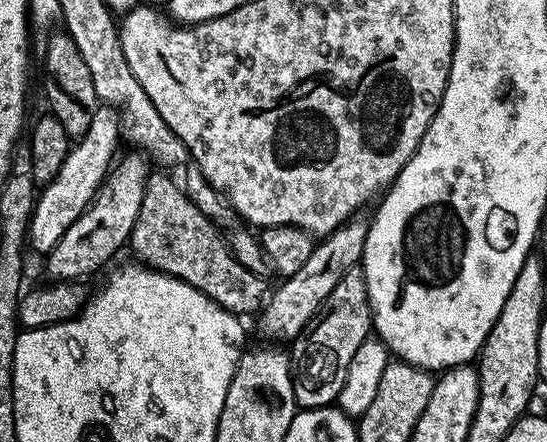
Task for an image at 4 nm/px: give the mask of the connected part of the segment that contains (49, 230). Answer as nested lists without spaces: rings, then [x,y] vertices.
[[[98,107],[91,119],[91,127],[87,127],[85,134],[70,148],[67,159],[63,159],[63,167],[59,167],[59,175],[55,175],[55,179],[48,181],[37,194],[37,201],[33,204],[33,217],[29,220],[29,236],[27,238],[28,248],[32,252],[34,249],[41,255],[48,255],[59,243],[59,239],[63,239],[63,235],[71,227],[71,223],[75,223],[75,219],[79,219],[85,214],[86,209],[93,204],[93,196],[97,194],[97,190],[109,176],[109,171],[113,168],[115,158],[119,153],[117,144],[122,144],[122,141],[118,114],[112,108]]]

